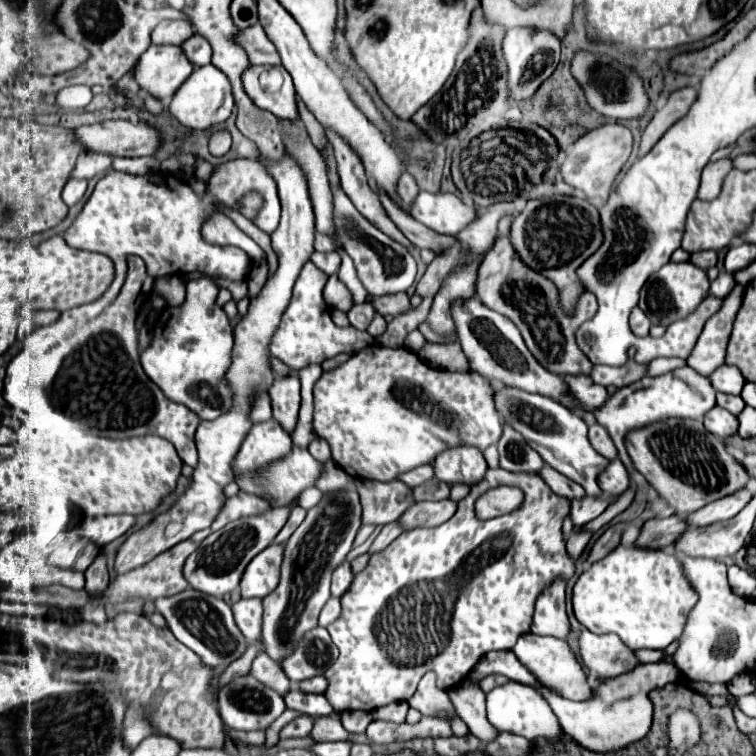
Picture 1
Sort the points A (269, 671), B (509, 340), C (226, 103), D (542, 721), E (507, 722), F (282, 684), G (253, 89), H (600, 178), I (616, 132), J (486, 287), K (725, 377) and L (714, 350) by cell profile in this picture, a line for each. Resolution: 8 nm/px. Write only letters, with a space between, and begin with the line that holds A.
A F
B
C
D E
G
H I
J
K
L

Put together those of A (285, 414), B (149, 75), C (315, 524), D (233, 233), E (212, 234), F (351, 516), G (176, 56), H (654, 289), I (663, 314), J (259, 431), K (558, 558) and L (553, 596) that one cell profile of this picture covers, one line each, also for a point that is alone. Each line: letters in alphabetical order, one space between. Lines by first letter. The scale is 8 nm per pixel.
A
B G
C F
D E
H I
J
K
L

